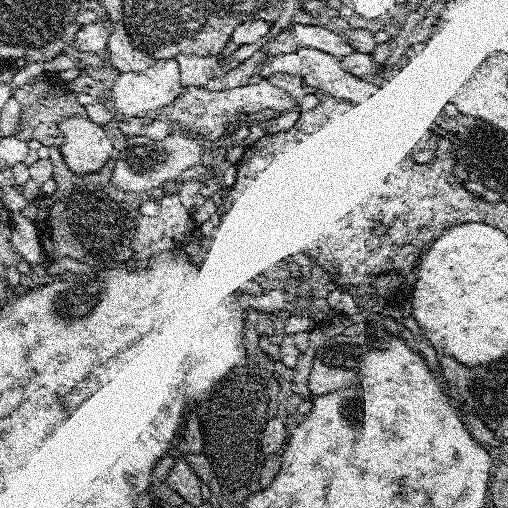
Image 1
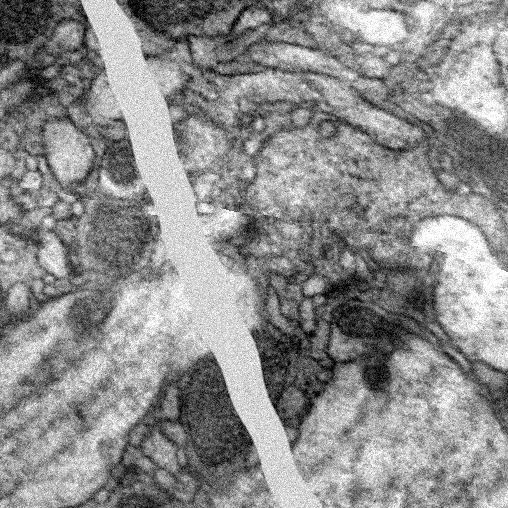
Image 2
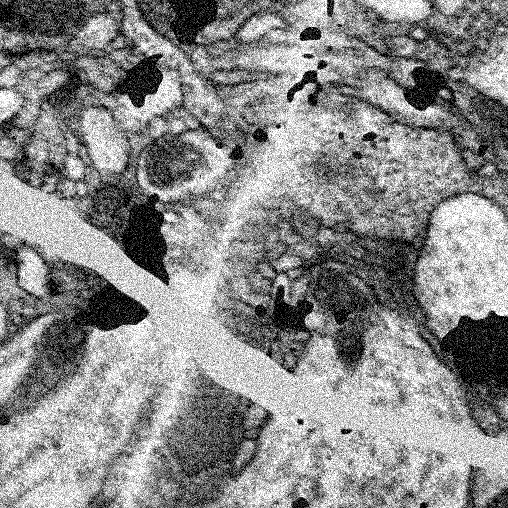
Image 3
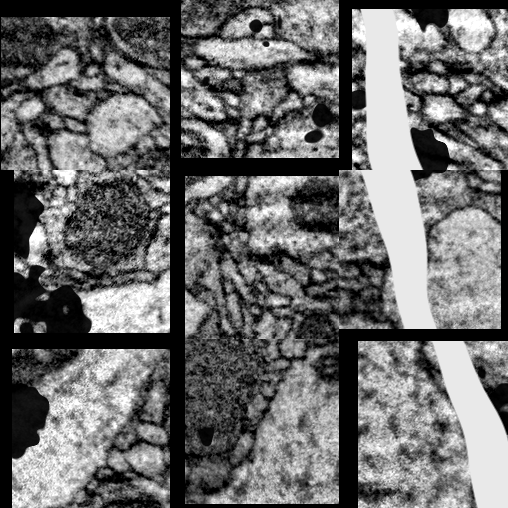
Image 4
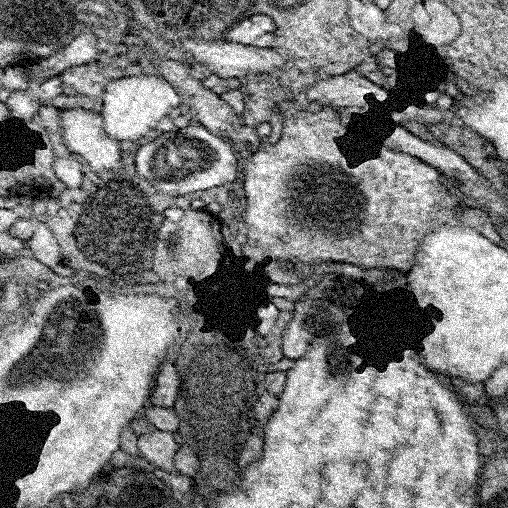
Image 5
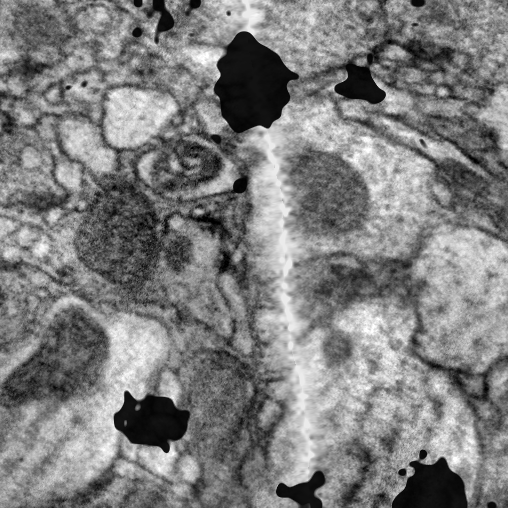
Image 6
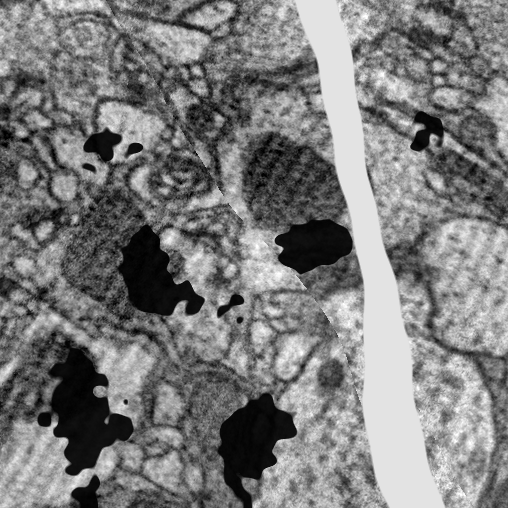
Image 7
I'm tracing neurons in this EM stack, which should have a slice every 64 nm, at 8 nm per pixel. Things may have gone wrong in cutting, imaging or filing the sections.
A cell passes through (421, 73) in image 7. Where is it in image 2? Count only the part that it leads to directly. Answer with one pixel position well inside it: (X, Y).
(374, 66)

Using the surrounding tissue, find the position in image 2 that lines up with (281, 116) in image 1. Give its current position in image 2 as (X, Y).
(293, 112)

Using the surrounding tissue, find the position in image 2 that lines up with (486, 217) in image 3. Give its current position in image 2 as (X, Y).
(463, 236)

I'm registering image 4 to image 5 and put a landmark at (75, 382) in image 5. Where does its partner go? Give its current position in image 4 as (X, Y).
(55, 398)

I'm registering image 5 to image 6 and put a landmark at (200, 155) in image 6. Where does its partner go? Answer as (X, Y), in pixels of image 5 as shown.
(199, 147)

